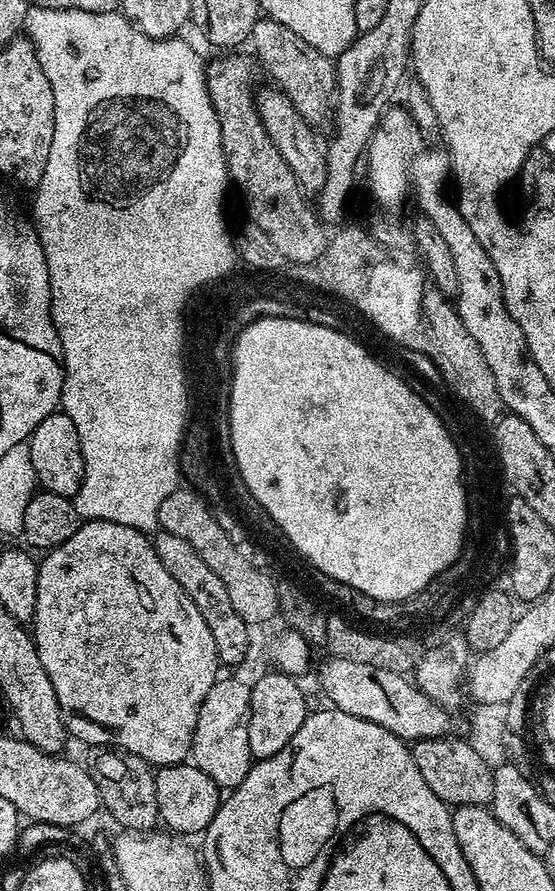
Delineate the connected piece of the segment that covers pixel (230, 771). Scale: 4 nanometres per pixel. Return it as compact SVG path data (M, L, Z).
M203 701L194 726L190 760L202 774L210 774L220 789L239 786L254 763L250 754L250 704L207 704Z

